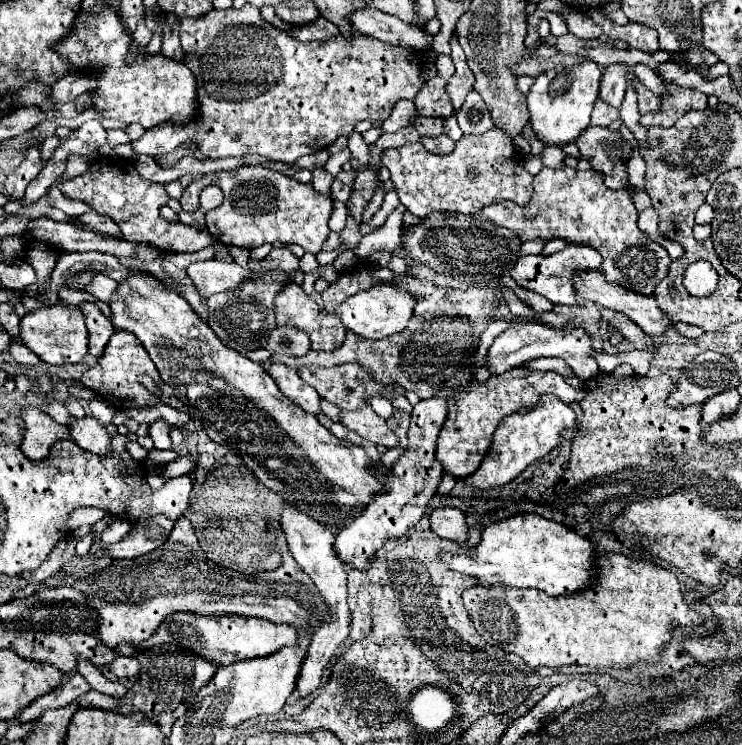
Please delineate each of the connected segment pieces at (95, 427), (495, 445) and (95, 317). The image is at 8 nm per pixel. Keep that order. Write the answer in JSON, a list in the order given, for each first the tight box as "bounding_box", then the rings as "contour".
[{"bounding_box":[68,418,110,456],"contour":[[[80,418],[68,426],[74,442],[86,452],[94,452],[98,456],[106,456],[110,452],[110,434],[108,430],[96,422],[96,418]]]},{"bounding_box":[466,394,576,490],"contour":[[[550,394],[542,396],[536,408],[530,408],[526,412],[514,412],[506,416],[506,420],[502,420],[502,426],[498,426],[494,432],[494,442],[490,446],[490,452],[486,454],[486,460],[482,460],[478,472],[466,478],[466,482],[482,490],[510,482],[522,470],[526,470],[534,460],[540,460],[550,450],[554,450],[560,444],[562,432],[566,428],[576,428],[576,414],[570,408],[570,404]]]},{"bounding_box":[78,302,114,358],"contour":[[[82,302],[82,304],[78,304],[78,308],[86,316],[86,328],[90,334],[90,354],[100,358],[106,342],[114,334],[114,326],[112,326],[110,318],[104,316],[102,310],[94,302]]]}]

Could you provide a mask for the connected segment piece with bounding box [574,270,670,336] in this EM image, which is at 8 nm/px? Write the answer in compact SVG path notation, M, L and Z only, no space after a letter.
M594 270L594 272L580 272L580 274L574 274L574 288L576 288L576 294L584 300L590 300L598 306L604 306L604 308L612 308L616 312L622 312L626 314L630 320L634 320L644 332L648 332L650 336L660 336L668 330L670 326L670 320L664 316L664 312L658 308L656 300L652 296L642 296L638 292L630 292L628 288L622 288L620 284L610 284L600 270Z

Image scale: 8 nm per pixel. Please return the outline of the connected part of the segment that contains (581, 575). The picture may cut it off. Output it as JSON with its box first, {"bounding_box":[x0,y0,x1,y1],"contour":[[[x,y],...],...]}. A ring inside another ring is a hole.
{"bounding_box":[440,512,594,596],"contour":[[[518,512],[504,520],[490,522],[480,536],[480,542],[468,554],[440,552],[440,560],[466,576],[476,578],[482,586],[506,584],[514,588],[538,588],[550,596],[572,594],[590,584],[594,546],[574,528],[546,520],[538,514]]]}

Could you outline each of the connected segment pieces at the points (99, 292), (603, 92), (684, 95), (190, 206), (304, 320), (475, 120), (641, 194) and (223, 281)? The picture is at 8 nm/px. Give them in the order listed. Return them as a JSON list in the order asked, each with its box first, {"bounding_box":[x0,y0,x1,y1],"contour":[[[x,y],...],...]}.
[{"bounding_box":[84,274,118,302],"contour":[[[96,274],[96,278],[90,282],[90,288],[84,288],[84,290],[90,292],[90,294],[94,294],[102,302],[110,302],[110,296],[116,290],[116,286],[118,286],[116,280],[108,278],[104,274]]]},{"bounding_box":[600,64,628,106],"contour":[[[610,64],[600,82],[600,98],[612,106],[620,106],[624,100],[626,92],[626,76],[628,76],[628,66],[626,64]]]},{"bounding_box":[640,82,708,128],"contour":[[[664,82],[668,94],[658,96],[660,98],[660,110],[648,112],[640,116],[640,126],[650,128],[650,126],[662,126],[662,128],[672,128],[680,116],[684,116],[690,110],[704,110],[708,106],[708,96],[692,90],[692,88],[682,88],[676,86],[674,82]]]},{"bounding_box":[180,166,334,254],"contour":[[[242,166],[234,172],[206,174],[194,180],[180,198],[182,210],[196,212],[200,208],[200,192],[210,184],[220,186],[224,192],[224,204],[216,210],[206,212],[208,232],[214,236],[216,242],[248,250],[262,244],[294,242],[312,254],[318,254],[322,250],[322,244],[330,234],[328,220],[332,216],[334,200],[330,194],[316,192],[310,182],[302,184],[260,166]]]},{"bounding_box":[276,282,346,352],"contour":[[[294,282],[276,298],[276,322],[296,324],[302,328],[302,332],[306,332],[312,342],[312,350],[332,352],[344,344],[346,328],[342,328],[338,316],[328,314]]]},{"bounding_box":[458,92,494,134],"contour":[[[470,92],[458,110],[458,124],[464,134],[482,134],[494,128],[490,120],[490,112],[478,92]]]},{"bounding_box":[628,186,652,214],"contour":[[[630,186],[628,190],[630,190],[630,194],[632,194],[632,200],[634,200],[634,206],[636,206],[638,214],[644,212],[644,210],[648,210],[648,208],[652,208],[652,206],[650,206],[650,196],[646,194],[646,190],[636,188],[636,186]]]},{"bounding_box":[186,260,250,300],"contour":[[[222,260],[194,262],[188,266],[186,272],[204,300],[216,292],[236,288],[240,282],[244,282],[250,276],[250,270],[244,270],[238,264],[226,264]]]}]

